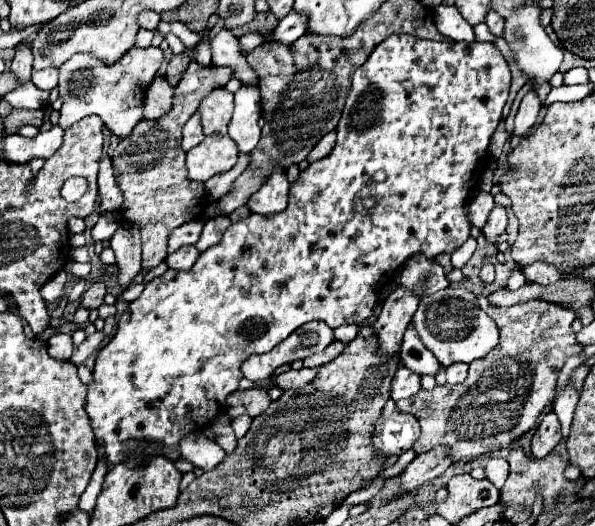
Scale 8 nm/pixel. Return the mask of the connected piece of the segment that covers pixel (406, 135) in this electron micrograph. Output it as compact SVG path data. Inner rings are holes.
M391 35L387 41L377 45L375 51L369 55L369 59L353 75L353 85L351 85L341 121L337 125L335 149L331 151L329 157L311 163L305 171L299 173L299 179L291 185L291 191L289 191L289 207L277 215L255 215L253 213L247 219L233 223L223 233L221 243L203 251L189 271L167 269L167 273L147 283L143 293L133 303L129 303L129 309L119 319L115 337L97 353L95 367L93 367L93 379L87 387L87 397L85 397L85 411L93 425L95 445L103 445L103 453L99 457L103 457L111 465L125 463L129 459L145 461L149 453L137 453L135 449L147 443L159 443L163 449L151 455L163 455L171 461L181 459L179 441L189 433L205 429L205 425L209 425L217 415L225 413L223 401L227 399L229 393L233 393L239 387L239 381L243 379L243 373L239 369L247 357L251 357L253 353L271 351L277 343L287 339L297 327L313 319L325 321L331 329L337 329L347 323L361 325L365 319L371 317L373 307L377 303L379 287L385 281L385 277L393 277L393 273L411 255L425 253L429 259L433 259L439 253L453 253L457 247L461 247L469 239L469 229L471 229L463 209L469 199L469 193L477 187L477 175L487 161L489 141L501 121L501 111L509 95L509 85L511 85L509 65L493 43L463 43L461 41L451 47L449 43L443 43L443 41L427 41L427 39L419 39L413 35ZM367 193L383 197L375 205L373 215L369 215L365 209L359 207L361 195L367 195Z

